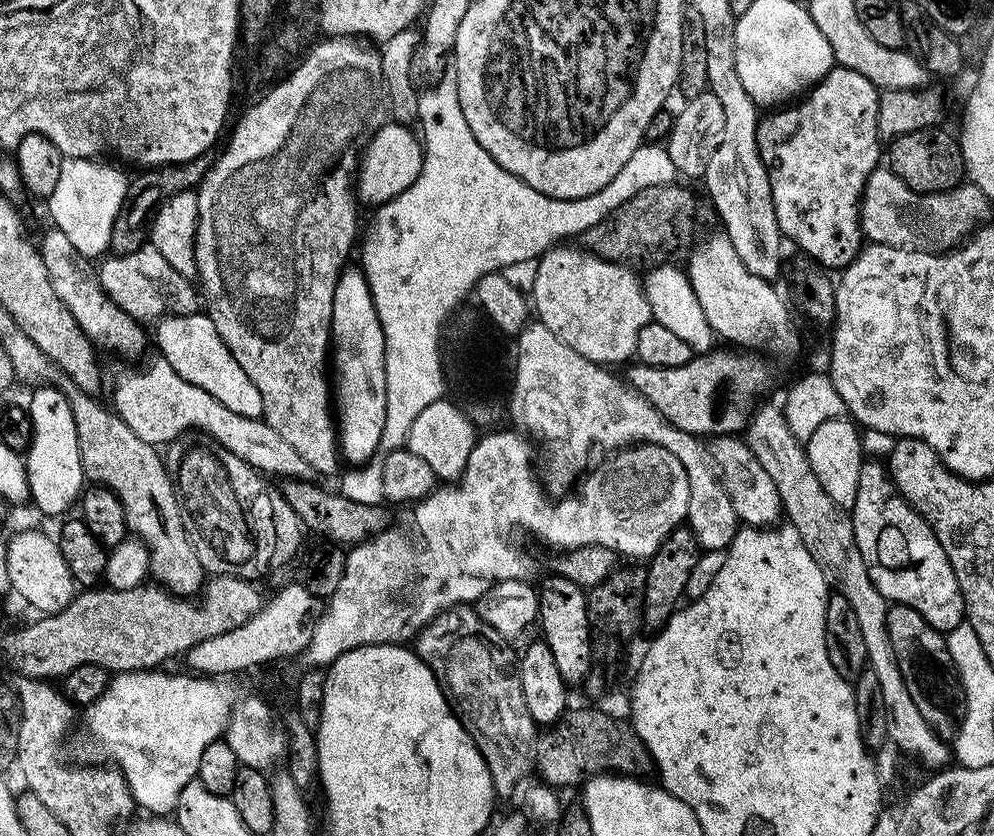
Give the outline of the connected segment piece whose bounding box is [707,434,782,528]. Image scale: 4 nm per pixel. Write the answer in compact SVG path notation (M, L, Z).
M736 434L727 436L715 435L711 437L707 445L712 460L719 469L720 480L725 486L725 492L733 502L734 514L739 523L751 528L766 528L777 523L781 519L782 505L778 486L774 486L774 478L766 474L762 462L754 458L754 450L750 450L747 439Z

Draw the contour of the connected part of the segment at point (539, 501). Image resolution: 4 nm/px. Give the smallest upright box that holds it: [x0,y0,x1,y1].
[302,431,690,669]

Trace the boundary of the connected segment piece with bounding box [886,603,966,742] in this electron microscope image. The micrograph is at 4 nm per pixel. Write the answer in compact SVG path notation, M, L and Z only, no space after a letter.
M889 603L886 614L886 634L890 634L890 646L894 646L894 658L898 658L898 670L902 670L902 678L906 682L906 690L910 690L910 698L914 698L914 706L918 714L929 724L930 730L941 739L952 742L963 724L966 714L966 698L963 686L960 684L959 672L955 662L947 650L945 633L938 631L918 610L914 610L905 604Z

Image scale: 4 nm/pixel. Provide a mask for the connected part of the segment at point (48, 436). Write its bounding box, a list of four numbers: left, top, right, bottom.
[26,386,86,517]

